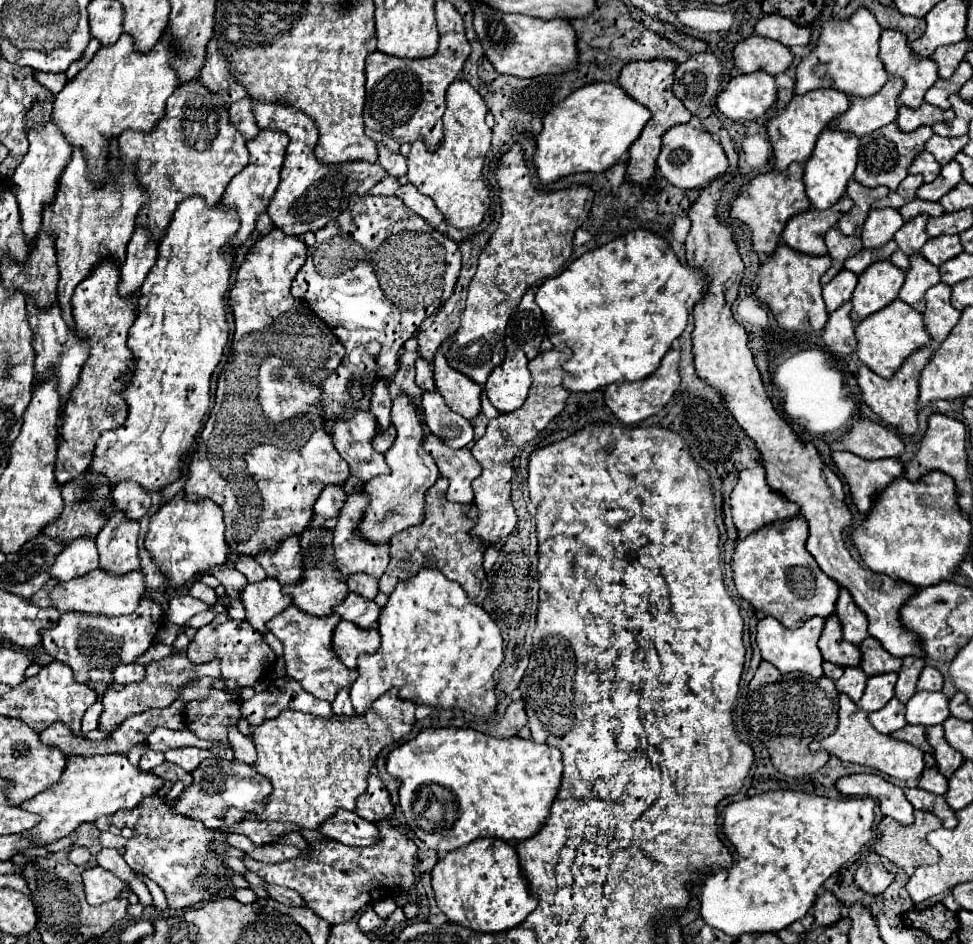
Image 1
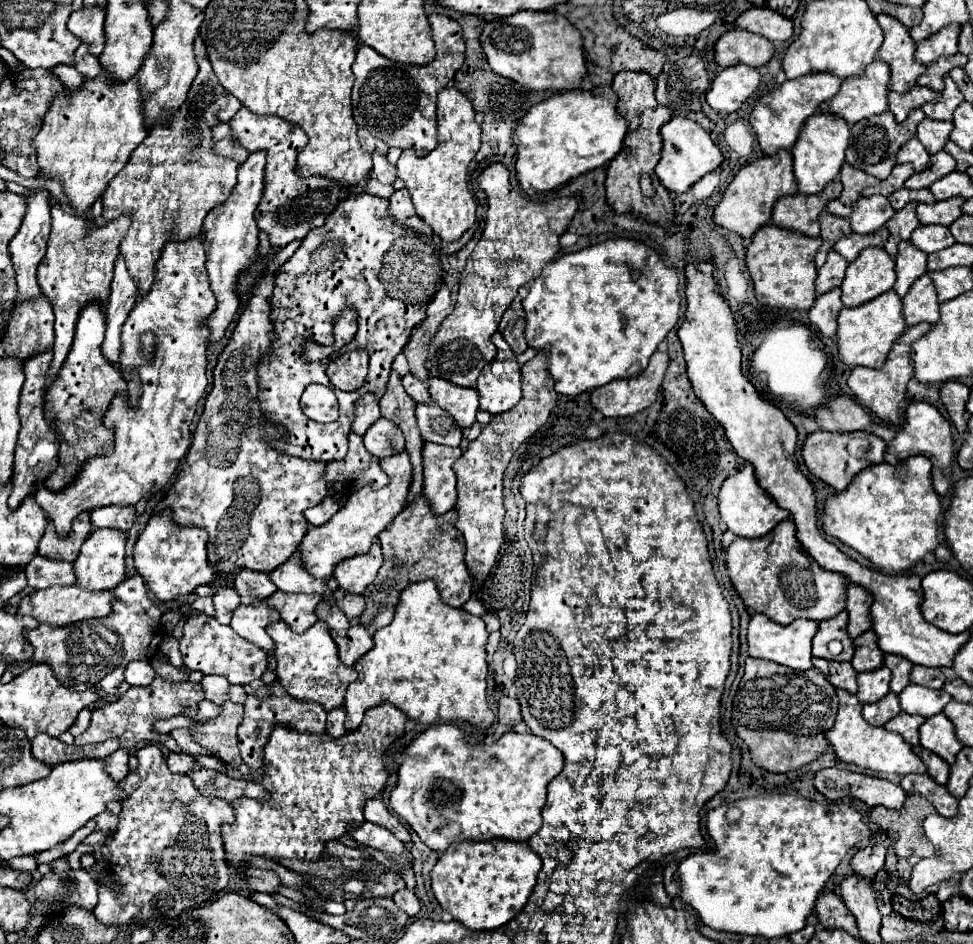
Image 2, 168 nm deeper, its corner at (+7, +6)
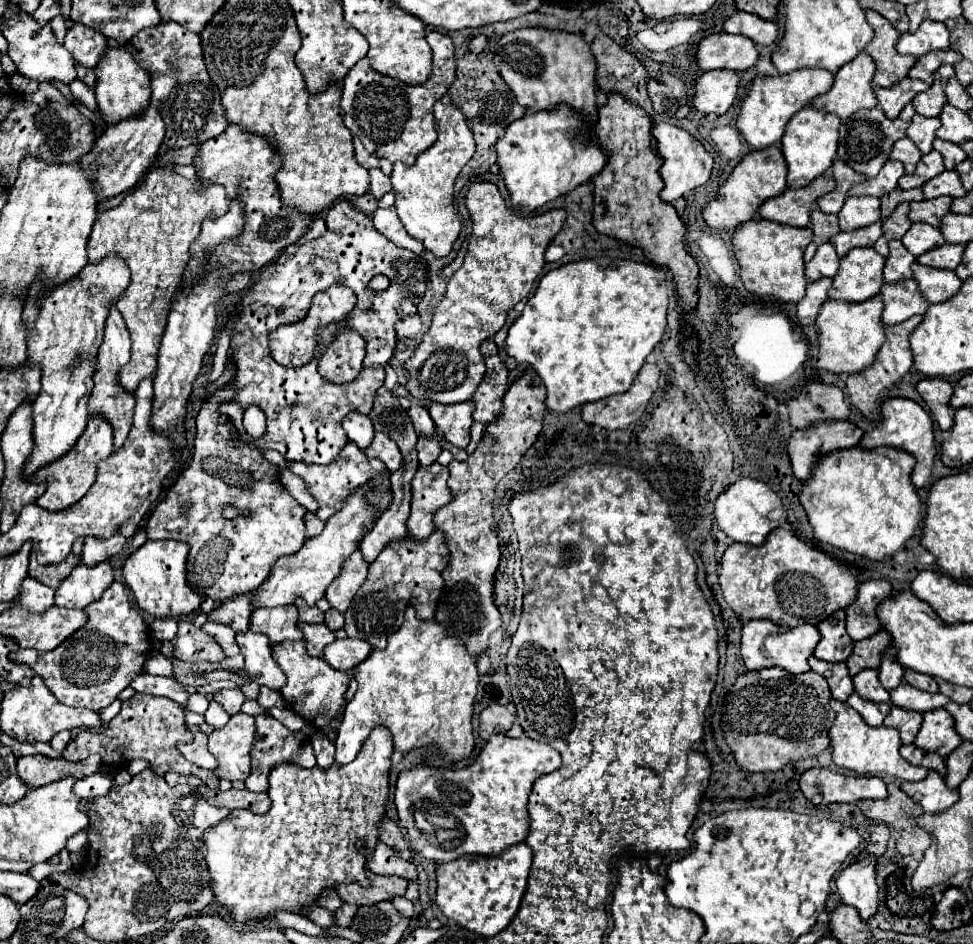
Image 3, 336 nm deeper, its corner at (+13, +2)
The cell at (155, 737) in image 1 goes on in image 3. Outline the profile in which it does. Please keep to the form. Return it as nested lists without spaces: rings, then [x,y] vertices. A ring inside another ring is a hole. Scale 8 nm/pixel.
[[[188,726],[194,734],[191,744],[179,744],[179,752],[185,756],[185,760],[189,760],[191,764],[205,768],[205,770],[215,770],[215,756],[207,750],[207,736],[200,731],[198,726]]]

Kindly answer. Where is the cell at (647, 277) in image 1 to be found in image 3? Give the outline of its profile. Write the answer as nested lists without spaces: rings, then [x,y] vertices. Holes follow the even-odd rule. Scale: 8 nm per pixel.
[[[591,258],[591,260],[579,260],[579,262],[569,262],[563,264],[551,272],[547,272],[533,296],[529,296],[529,300],[525,302],[523,314],[517,318],[517,322],[509,328],[509,334],[505,338],[505,352],[517,360],[517,364],[529,364],[537,376],[543,380],[545,388],[547,388],[547,408],[553,412],[569,412],[575,406],[583,406],[587,402],[597,402],[603,400],[611,394],[623,394],[631,388],[633,378],[637,376],[637,372],[641,370],[641,366],[645,364],[647,354],[651,354],[651,350],[655,348],[655,344],[661,340],[663,332],[665,332],[665,320],[667,316],[667,276],[665,270],[659,266],[651,266],[651,264],[643,264],[643,262],[631,262],[631,260],[609,260],[609,258]]]

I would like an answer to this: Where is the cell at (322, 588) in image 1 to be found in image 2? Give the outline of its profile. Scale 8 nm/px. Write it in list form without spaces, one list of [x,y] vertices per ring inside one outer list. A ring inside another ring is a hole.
[[[277,590],[273,596],[269,596],[269,606],[277,608],[281,620],[285,620],[295,632],[303,632],[317,622],[315,606],[319,602],[321,596],[317,594],[289,594]]]

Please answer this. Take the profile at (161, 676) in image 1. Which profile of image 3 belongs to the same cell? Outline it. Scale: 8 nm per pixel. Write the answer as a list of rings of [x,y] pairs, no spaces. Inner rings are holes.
[[[135,694],[133,698],[123,702],[121,712],[101,732],[79,730],[77,736],[73,738],[73,742],[63,750],[63,758],[71,760],[71,762],[79,762],[79,760],[85,760],[89,754],[99,754],[103,766],[111,766],[111,768],[123,768],[131,760],[145,760],[145,762],[149,762],[149,768],[157,776],[163,776],[167,772],[197,776],[207,786],[217,790],[219,788],[219,778],[213,772],[201,770],[201,768],[189,764],[179,754],[177,744],[179,742],[191,742],[191,738],[193,738],[193,734],[185,728],[183,708],[179,704],[175,704],[169,698]]]

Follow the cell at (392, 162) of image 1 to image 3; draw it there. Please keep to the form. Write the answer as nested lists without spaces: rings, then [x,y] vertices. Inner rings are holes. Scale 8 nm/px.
[[[373,168],[369,170],[369,176],[371,176],[371,182],[369,182],[369,192],[373,194],[375,200],[381,200],[383,194],[387,194],[391,190],[391,180],[389,176],[385,176],[379,168]]]

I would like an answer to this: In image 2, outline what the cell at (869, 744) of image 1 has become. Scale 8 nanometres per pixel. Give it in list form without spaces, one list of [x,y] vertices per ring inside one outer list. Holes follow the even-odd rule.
[[[837,690],[839,696],[839,712],[835,718],[833,728],[825,734],[827,742],[833,746],[835,754],[843,762],[851,762],[863,768],[871,768],[875,772],[895,772],[895,774],[925,774],[925,764],[921,758],[913,752],[911,744],[907,744],[899,734],[887,732],[885,728],[871,726],[861,716],[861,702],[855,694],[849,694],[845,690]]]

